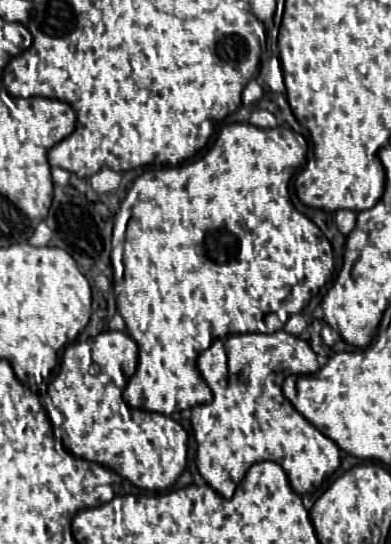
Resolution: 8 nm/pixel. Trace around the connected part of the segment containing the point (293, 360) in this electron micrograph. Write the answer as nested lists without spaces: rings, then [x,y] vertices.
[[[278,330],[274,334],[230,334],[226,338],[214,340],[212,346],[198,356],[198,370],[210,386],[214,400],[210,404],[198,404],[192,408],[192,428],[198,442],[196,464],[202,478],[222,498],[232,498],[248,468],[262,460],[272,460],[280,464],[288,474],[290,486],[298,494],[312,492],[312,488],[320,486],[330,474],[336,472],[336,468],[340,466],[338,444],[318,432],[302,414],[294,410],[294,406],[282,394],[282,382],[289,374],[314,373],[318,368],[320,364],[310,344],[284,330]]]

